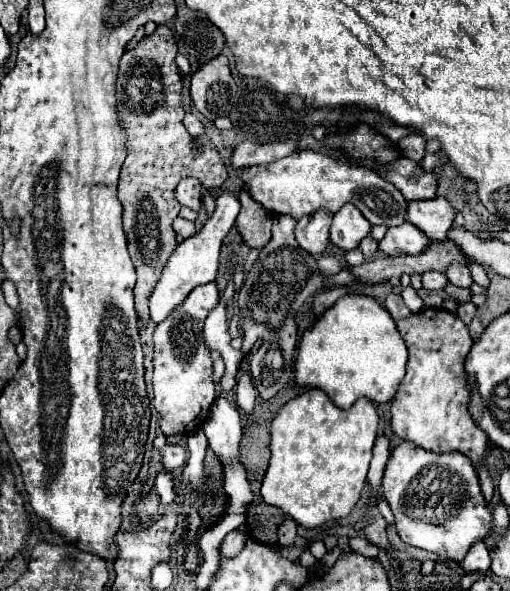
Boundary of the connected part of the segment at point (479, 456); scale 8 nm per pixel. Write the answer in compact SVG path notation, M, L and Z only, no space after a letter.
M424 308L420 314L412 314L396 324L410 356L406 376L392 400L394 434L402 440L418 444L428 452L460 452L470 458L474 468L486 466L490 440L468 410L472 388L468 384L464 362L470 354L472 338L466 324L444 308Z

